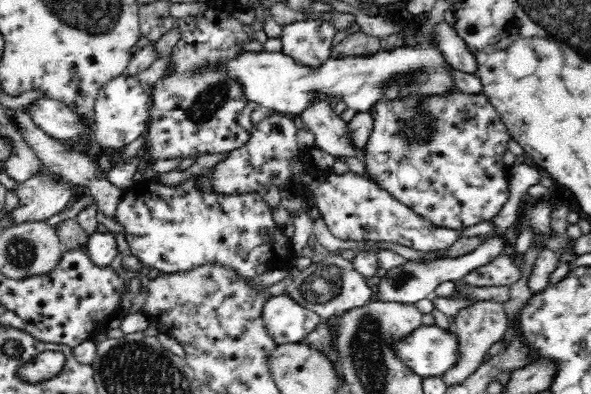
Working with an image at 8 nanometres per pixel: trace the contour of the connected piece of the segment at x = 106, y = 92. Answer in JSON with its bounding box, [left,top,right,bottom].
[93,73,151,151]

